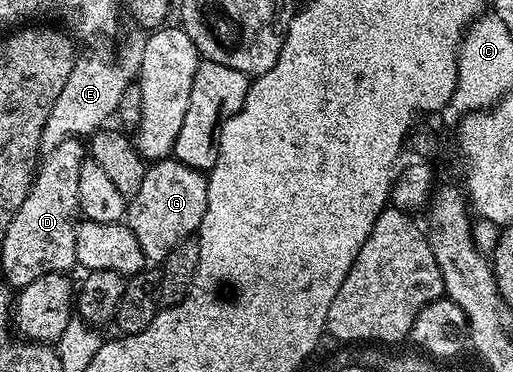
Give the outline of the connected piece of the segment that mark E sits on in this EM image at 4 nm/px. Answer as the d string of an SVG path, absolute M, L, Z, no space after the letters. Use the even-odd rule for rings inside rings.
M132 29L132 34L123 42L119 55L112 62L103 58L76 57L73 72L69 72L69 80L65 80L65 88L61 88L61 96L57 96L57 104L53 104L53 112L49 112L49 120L45 120L43 135L39 141L44 151L57 148L66 138L82 139L97 130L104 129L107 122L116 117L121 95L125 88L136 81L141 60L145 52L147 34L142 29Z

